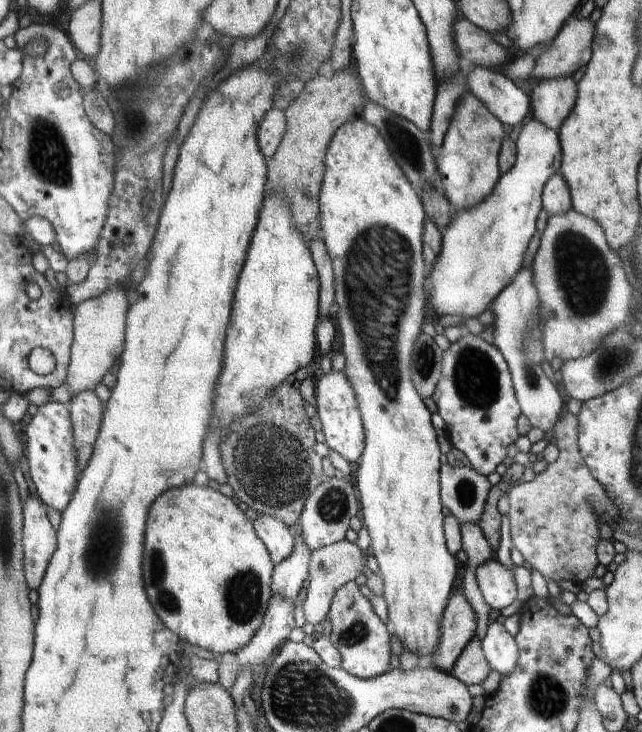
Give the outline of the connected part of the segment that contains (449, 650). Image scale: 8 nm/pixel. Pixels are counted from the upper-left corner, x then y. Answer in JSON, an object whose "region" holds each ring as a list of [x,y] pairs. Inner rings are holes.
{"region":[[[458,590],[448,602],[447,612],[442,620],[443,638],[440,641],[436,654],[432,654],[429,662],[438,670],[451,672],[455,662],[463,654],[464,646],[470,644],[476,624],[474,612],[464,598],[463,590]]]}

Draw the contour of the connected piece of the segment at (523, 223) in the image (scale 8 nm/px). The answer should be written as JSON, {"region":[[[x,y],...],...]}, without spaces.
{"region":[[[532,118],[529,122],[525,122],[515,142],[518,147],[518,160],[514,168],[502,174],[495,186],[495,192],[486,200],[472,206],[471,209],[454,212],[450,224],[442,232],[442,250],[438,252],[438,258],[434,258],[436,264],[428,272],[430,287],[428,304],[430,308],[434,308],[432,320],[444,315],[460,315],[466,319],[478,317],[489,308],[504,288],[510,286],[522,268],[526,248],[536,232],[536,218],[543,208],[542,188],[546,188],[544,184],[547,184],[550,178],[560,170],[563,153],[562,143],[559,140],[559,131],[544,126],[540,120]]]}

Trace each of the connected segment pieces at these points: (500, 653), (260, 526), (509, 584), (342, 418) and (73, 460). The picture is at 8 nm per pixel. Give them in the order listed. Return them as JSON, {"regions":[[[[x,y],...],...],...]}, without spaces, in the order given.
{"regions":[[[[498,620],[490,621],[482,643],[492,670],[496,670],[501,677],[512,673],[518,664],[519,646],[511,633],[498,624]]],[[[258,514],[254,522],[255,533],[263,539],[276,564],[286,561],[296,544],[296,537],[290,534],[287,524],[270,514]]],[[[495,557],[476,566],[475,576],[478,588],[484,596],[484,602],[490,608],[504,610],[516,600],[517,589],[514,575]]],[[[332,369],[316,380],[315,388],[316,394],[313,394],[312,401],[322,422],[321,430],[326,438],[325,444],[332,452],[336,452],[355,467],[356,460],[362,458],[360,454],[364,450],[364,426],[359,410],[359,398],[351,379],[344,372]]],[[[50,402],[39,407],[33,421],[24,427],[27,441],[27,466],[39,496],[50,506],[63,513],[72,502],[78,490],[80,474],[80,454],[76,446],[76,425],[72,409],[67,403]]]]}

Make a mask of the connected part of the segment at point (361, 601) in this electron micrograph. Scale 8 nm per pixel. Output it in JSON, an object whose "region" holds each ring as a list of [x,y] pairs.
{"region":[[[347,582],[335,594],[330,612],[325,620],[328,620],[332,626],[327,637],[340,653],[342,670],[348,671],[348,674],[356,675],[358,678],[371,679],[383,676],[390,664],[390,658],[392,658],[390,634],[388,634],[388,628],[384,626],[384,622],[374,612],[372,604],[362,596],[358,584]]]}

